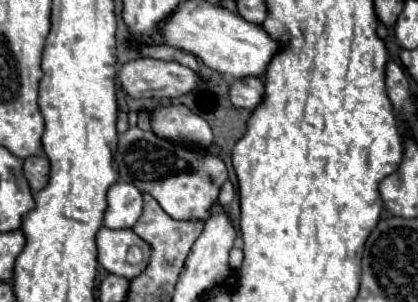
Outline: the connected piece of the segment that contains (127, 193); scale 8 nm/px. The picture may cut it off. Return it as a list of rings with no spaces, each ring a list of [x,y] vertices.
[[[115,182],[107,190],[107,208],[103,224],[107,228],[131,228],[141,216],[141,192],[127,182]]]

